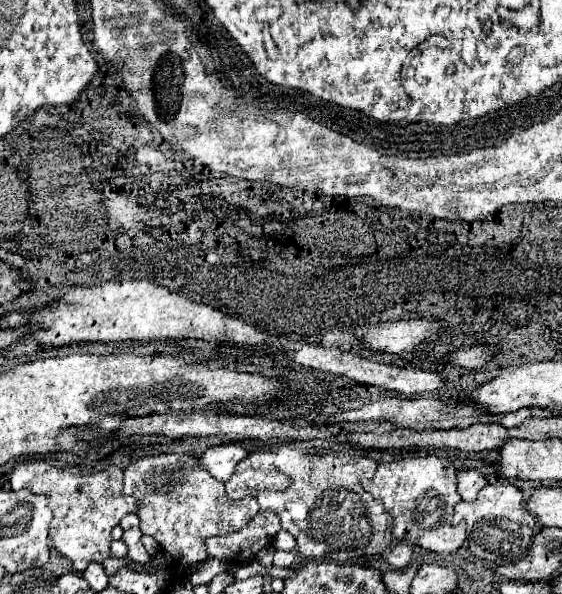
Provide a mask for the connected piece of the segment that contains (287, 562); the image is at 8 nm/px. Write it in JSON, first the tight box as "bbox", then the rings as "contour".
{"bbox":[274,551,296,567],"contour":[[[276,551],[274,555],[274,567],[292,567],[292,563],[296,561],[296,553],[288,553],[288,551]]]}

